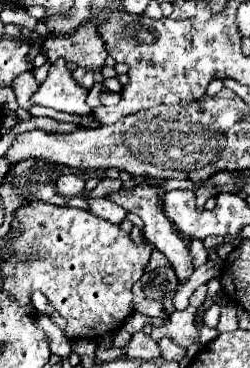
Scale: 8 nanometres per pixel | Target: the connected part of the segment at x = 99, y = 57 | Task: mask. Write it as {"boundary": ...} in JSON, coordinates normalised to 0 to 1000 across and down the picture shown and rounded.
{"boundary":[[[372,57],[324,68],[316,84],[284,95],[188,101],[180,117],[164,117],[164,144],[204,171],[212,144],[236,144],[236,155],[260,155],[268,166],[292,166],[316,182],[348,182],[372,193],[404,188],[436,149],[420,133],[420,111],[396,95],[396,68]]]}

